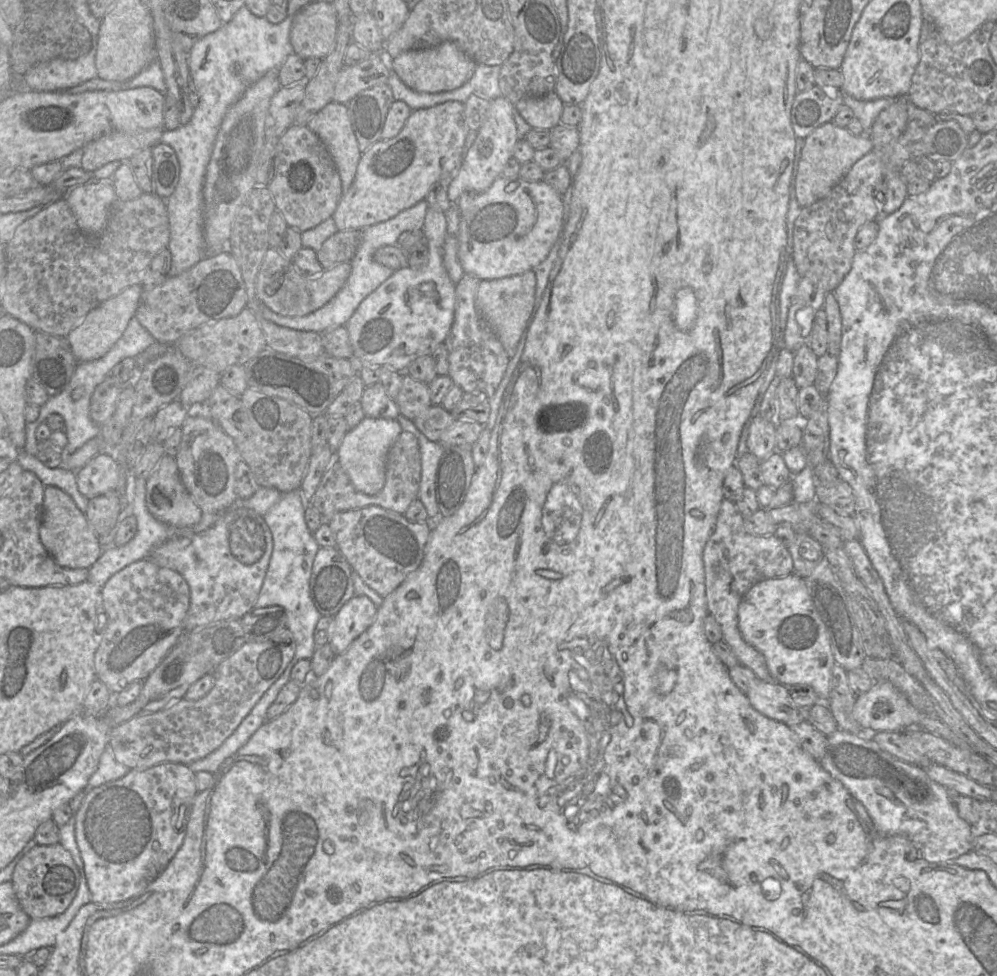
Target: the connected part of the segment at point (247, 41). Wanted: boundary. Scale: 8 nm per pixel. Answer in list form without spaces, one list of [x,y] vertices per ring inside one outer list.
[[[246,6],[213,33],[199,39],[188,53],[191,79],[199,94],[199,104],[191,120],[173,131],[164,130],[161,142],[173,148],[180,165],[180,178],[173,194],[166,200],[170,224],[172,265],[169,277],[187,271],[206,257],[204,240],[203,187],[207,166],[214,143],[228,109],[246,89],[272,69],[279,69],[286,58],[294,53],[290,43],[293,16],[278,24],[270,23],[265,16],[255,16]]]

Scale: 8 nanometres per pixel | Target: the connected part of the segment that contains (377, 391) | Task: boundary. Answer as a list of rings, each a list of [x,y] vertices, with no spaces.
[[[381,383],[367,386],[360,400],[365,416],[396,419],[400,415],[398,404],[385,391]]]

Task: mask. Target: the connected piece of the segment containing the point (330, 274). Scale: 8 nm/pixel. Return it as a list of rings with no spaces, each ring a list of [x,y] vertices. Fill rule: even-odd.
[[[269,247],[260,266],[256,291],[260,302],[283,316],[304,316],[324,306],[342,288],[351,273],[350,262],[342,262],[323,270],[319,275],[306,277],[285,258],[277,248]]]

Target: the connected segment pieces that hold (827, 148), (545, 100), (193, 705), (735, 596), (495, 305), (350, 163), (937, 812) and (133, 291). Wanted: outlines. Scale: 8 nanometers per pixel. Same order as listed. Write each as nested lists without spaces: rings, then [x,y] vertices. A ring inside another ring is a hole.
[[[833,122],[825,123],[815,129],[805,138],[795,174],[795,192],[800,207],[808,207],[826,197],[853,165],[872,150],[873,143],[870,137],[854,136],[847,128],[840,128]]]
[[[555,92],[529,97],[514,104],[516,111],[533,129],[550,130],[561,123],[564,102]]]
[[[286,629],[264,642],[247,642],[215,669],[215,684],[211,691],[198,700],[182,698],[154,713],[132,718],[113,727],[109,744],[116,760],[130,769],[146,769],[154,765],[171,762],[189,765],[216,750],[240,725],[262,695],[278,680],[291,662],[296,651],[293,633]]]
[[[724,499],[715,527],[702,554],[705,571],[705,597],[708,615],[720,625],[723,639],[731,647],[739,664],[750,668],[760,680],[772,680],[764,656],[742,637],[738,627],[738,607],[744,594],[757,582],[780,578],[794,572],[793,560],[775,535],[757,536],[744,529],[744,517],[734,502]]]
[[[533,270],[500,279],[482,280],[478,286],[475,305],[478,312],[493,329],[507,356],[517,352],[522,334],[528,331],[534,318],[537,278]]]
[[[330,102],[307,122],[325,144],[342,183],[342,194],[351,186],[362,153],[352,128],[347,104]]]
[[[837,730],[827,736],[824,756],[818,760],[821,767],[863,804],[879,833],[883,835],[905,835],[918,850],[921,858],[930,863],[954,861],[972,851],[976,827],[960,818],[954,805],[954,793],[929,778],[925,770],[902,761],[882,750],[869,733],[856,735]]]
[[[132,285],[120,294],[92,309],[81,323],[71,330],[66,339],[78,362],[89,362],[106,355],[121,338],[130,320],[135,316],[143,292],[141,285]]]

